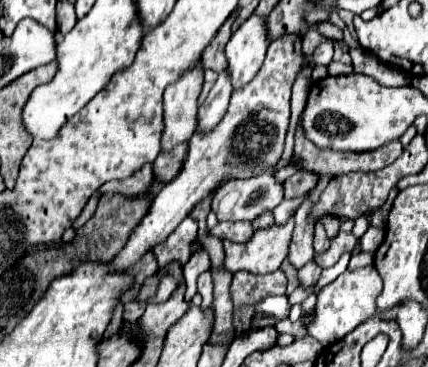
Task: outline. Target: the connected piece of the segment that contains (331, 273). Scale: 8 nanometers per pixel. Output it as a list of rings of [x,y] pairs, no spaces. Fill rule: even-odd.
[[[345,252],[341,258],[339,258],[339,262],[333,266],[333,268],[327,268],[323,274],[321,274],[321,278],[319,278],[319,282],[317,282],[317,288],[315,288],[315,292],[321,288],[321,286],[325,286],[325,284],[329,284],[329,282],[333,282],[341,272],[345,272],[345,268],[347,268],[347,264],[349,264],[349,258],[351,258],[351,252]]]

